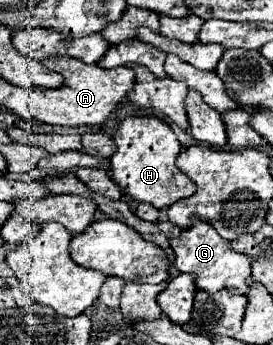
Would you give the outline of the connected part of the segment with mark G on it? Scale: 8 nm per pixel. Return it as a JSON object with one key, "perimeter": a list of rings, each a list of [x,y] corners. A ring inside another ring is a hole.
{"perimeter":[[[196,221],[192,229],[182,231],[176,239],[170,239],[170,247],[174,251],[174,267],[180,273],[190,273],[196,277],[196,287],[206,293],[218,293],[228,289],[230,293],[246,295],[248,293],[248,279],[250,279],[250,257],[236,253],[230,249],[230,243],[218,237],[214,227],[206,221]]]}

